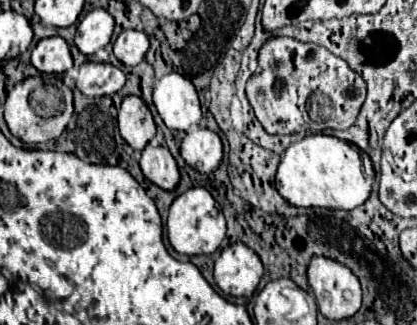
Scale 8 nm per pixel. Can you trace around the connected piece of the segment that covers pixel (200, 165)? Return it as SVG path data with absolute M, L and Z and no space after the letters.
M195 127L181 141L181 157L199 173L211 173L221 163L221 139L209 129Z

